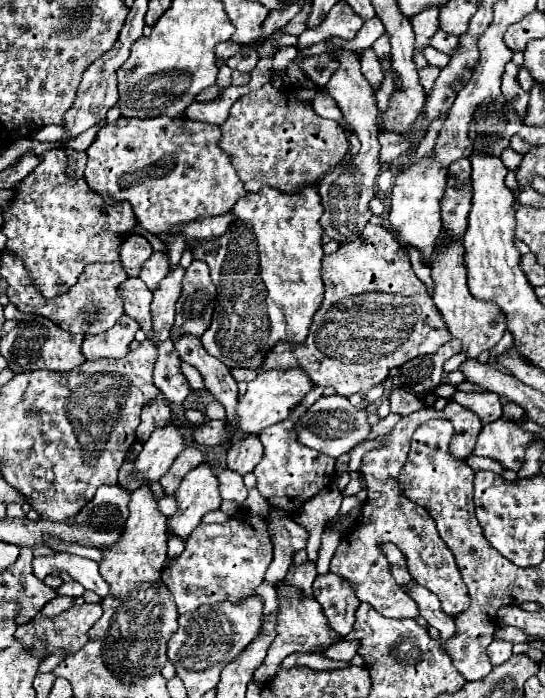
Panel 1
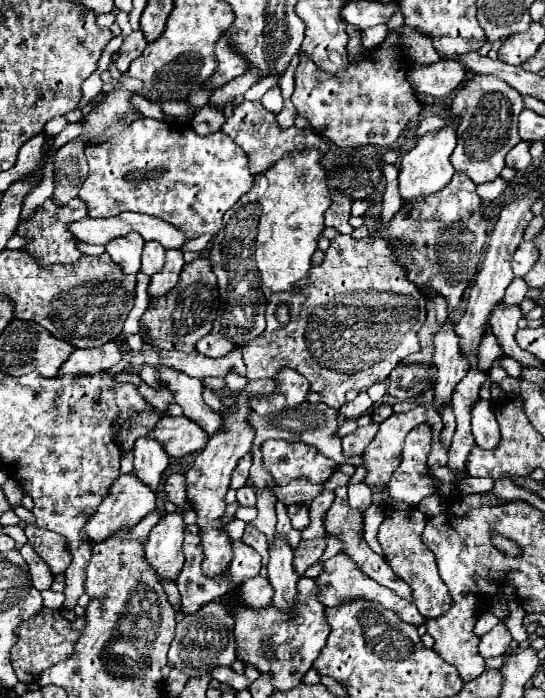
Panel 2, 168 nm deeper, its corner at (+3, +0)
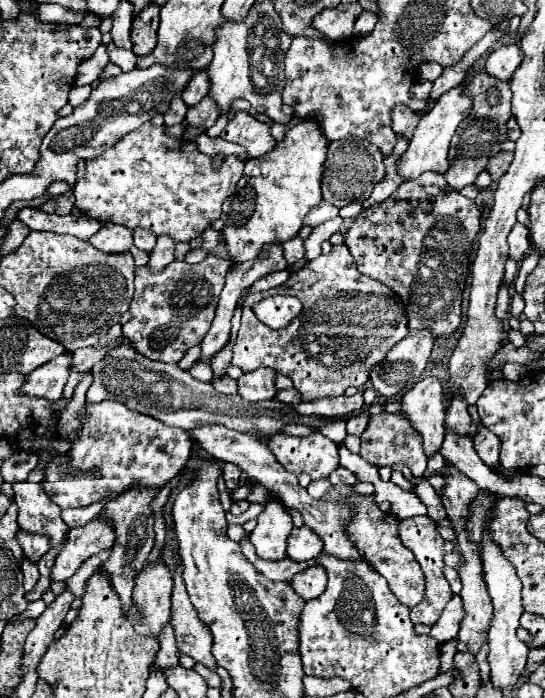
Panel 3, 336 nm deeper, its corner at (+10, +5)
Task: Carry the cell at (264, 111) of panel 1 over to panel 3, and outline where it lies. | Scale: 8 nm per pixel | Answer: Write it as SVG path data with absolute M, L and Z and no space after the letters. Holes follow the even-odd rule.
M239 112L223 130L223 140L247 148L249 158L257 158L275 148L275 140L269 134L269 124L257 120L249 112Z

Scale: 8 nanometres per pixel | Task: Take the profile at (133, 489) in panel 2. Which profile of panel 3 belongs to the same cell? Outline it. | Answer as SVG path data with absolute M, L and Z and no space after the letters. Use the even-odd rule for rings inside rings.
M93 518L87 526L69 530L65 548L61 550L51 568L51 580L55 582L69 580L85 560L103 550L109 550L111 546L113 546L113 528L109 526L109 522L97 522L97 518Z

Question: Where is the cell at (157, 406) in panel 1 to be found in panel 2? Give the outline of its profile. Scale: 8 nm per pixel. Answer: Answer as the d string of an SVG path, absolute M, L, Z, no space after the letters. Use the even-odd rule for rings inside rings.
M144 435L136 439L134 443L134 473L144 479L152 487L152 491L158 489L160 477L164 469L168 467L168 455L164 447L152 439L150 435Z

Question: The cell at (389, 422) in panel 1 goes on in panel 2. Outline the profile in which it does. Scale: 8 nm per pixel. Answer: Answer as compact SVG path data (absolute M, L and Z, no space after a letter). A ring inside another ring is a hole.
M370 423L368 427L358 427L354 433L346 435L342 439L342 453L346 459L364 453L364 449L368 447L368 443L374 439L374 435L378 433L380 425L378 423Z

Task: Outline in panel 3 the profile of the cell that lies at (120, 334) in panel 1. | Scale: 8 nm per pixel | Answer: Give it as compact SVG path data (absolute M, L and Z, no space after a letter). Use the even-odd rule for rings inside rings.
M61 354L61 358L53 358L53 362L45 362L37 370L25 374L25 384L21 386L21 394L45 398L45 400L59 400L63 394L63 386L67 376L71 374L71 358L69 354Z

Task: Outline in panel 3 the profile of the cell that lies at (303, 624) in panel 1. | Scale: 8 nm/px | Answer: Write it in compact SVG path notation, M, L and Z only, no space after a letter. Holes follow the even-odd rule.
M273 492L267 496L265 510L257 518L257 526L251 532L251 544L257 550L257 556L263 560L281 560L285 558L287 536L293 528L291 516L285 510L285 504Z

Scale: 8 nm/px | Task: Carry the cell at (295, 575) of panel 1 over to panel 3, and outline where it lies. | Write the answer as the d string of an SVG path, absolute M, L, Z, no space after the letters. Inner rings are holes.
M307 526L293 528L287 538L287 556L303 562L315 558L323 550L323 540Z

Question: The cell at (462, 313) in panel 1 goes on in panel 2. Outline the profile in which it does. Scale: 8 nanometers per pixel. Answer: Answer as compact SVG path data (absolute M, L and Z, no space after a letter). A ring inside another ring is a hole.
M444 321L440 329L434 333L434 365L436 365L436 395L434 395L434 409L440 409L444 403L450 403L452 389L456 383L470 371L470 359L460 347L460 335L456 333L456 325L450 321Z

